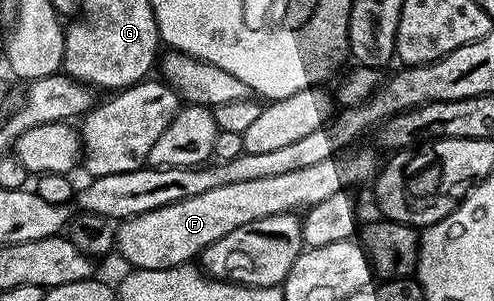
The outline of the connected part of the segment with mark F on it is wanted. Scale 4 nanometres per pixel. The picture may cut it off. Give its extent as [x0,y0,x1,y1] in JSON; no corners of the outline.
[114,157,344,269]

